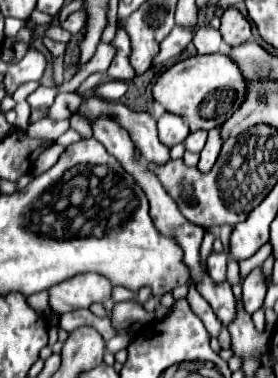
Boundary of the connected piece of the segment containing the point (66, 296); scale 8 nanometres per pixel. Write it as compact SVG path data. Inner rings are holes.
M78 274L48 290L48 304L52 312L64 314L76 308L90 308L94 302L110 298L112 282L102 274Z

